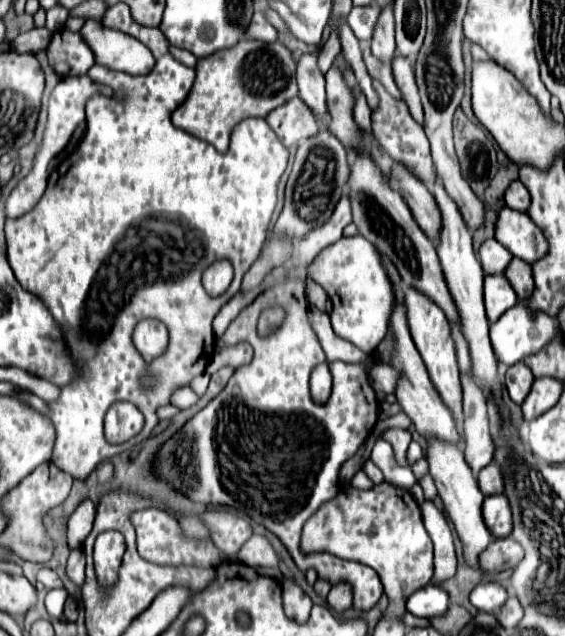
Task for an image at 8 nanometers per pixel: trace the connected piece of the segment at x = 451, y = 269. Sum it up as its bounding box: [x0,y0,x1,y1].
[431,177,501,397]

